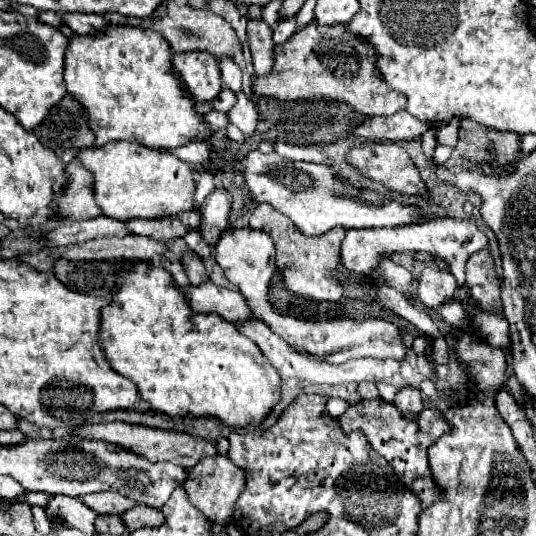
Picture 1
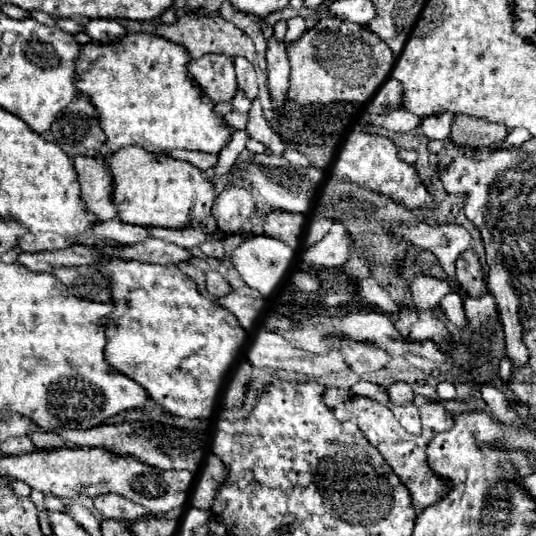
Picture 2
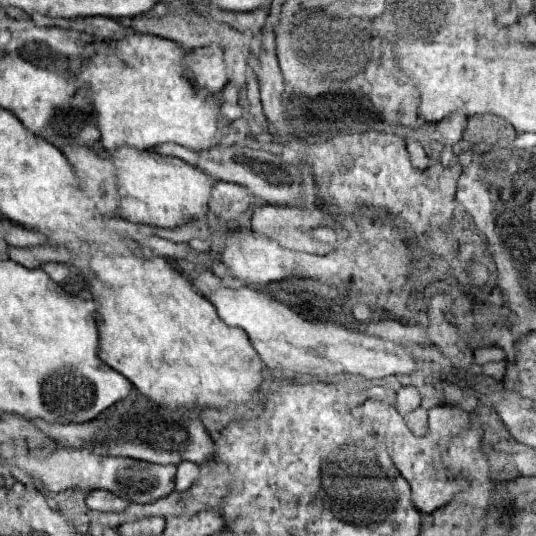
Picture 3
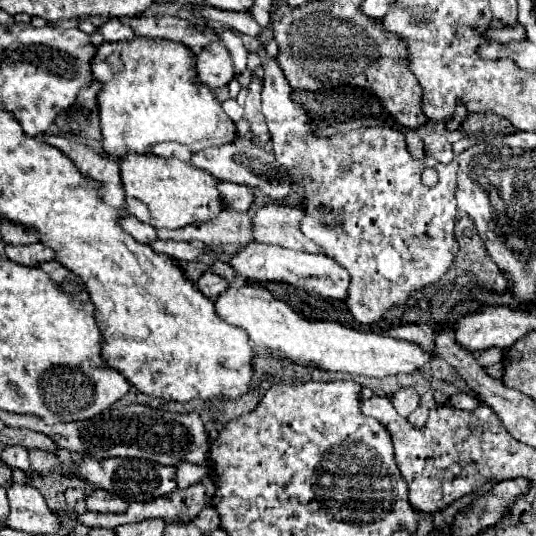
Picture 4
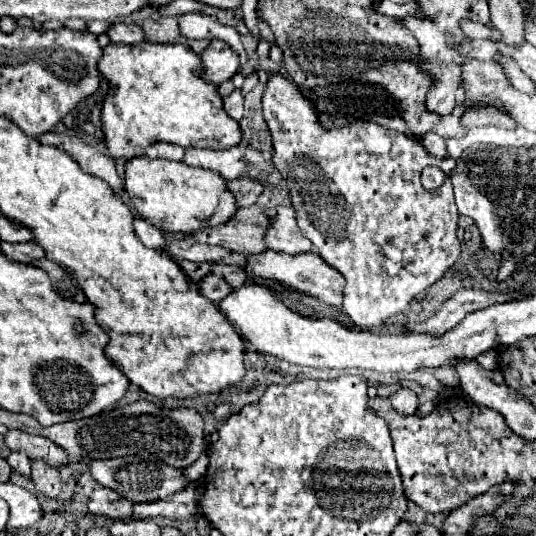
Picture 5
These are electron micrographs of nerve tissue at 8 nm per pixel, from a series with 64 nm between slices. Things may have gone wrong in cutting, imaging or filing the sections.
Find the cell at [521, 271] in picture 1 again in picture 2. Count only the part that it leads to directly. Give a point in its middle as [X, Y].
[507, 191]

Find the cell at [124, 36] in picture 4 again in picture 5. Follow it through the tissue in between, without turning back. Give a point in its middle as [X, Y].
[120, 34]

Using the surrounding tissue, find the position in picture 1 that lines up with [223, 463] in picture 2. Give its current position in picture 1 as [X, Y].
[238, 470]

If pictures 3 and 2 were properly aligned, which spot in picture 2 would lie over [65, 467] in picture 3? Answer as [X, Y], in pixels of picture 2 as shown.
[73, 471]

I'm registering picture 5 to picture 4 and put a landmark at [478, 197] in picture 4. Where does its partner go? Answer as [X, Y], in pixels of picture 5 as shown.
[478, 197]

